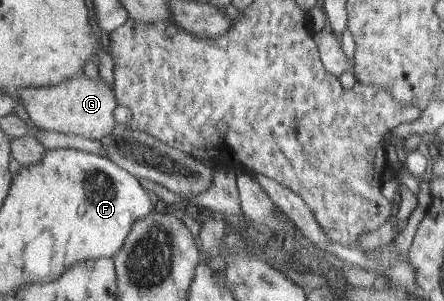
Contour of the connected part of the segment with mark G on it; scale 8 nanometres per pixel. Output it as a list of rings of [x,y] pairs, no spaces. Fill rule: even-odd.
[[[86,73],[54,86],[16,89],[29,117],[41,129],[81,135],[99,141],[116,129],[115,112],[119,109],[115,89],[102,77],[92,79]]]

